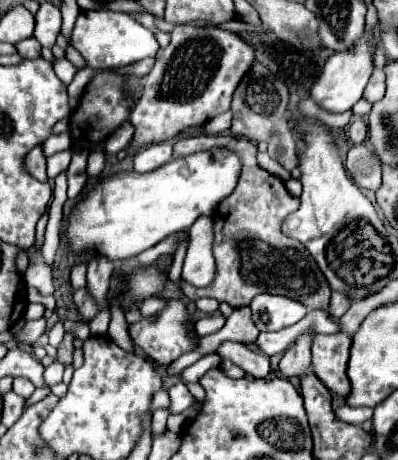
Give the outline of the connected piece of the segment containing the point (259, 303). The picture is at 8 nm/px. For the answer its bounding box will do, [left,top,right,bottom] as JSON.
[250,293,308,331]

